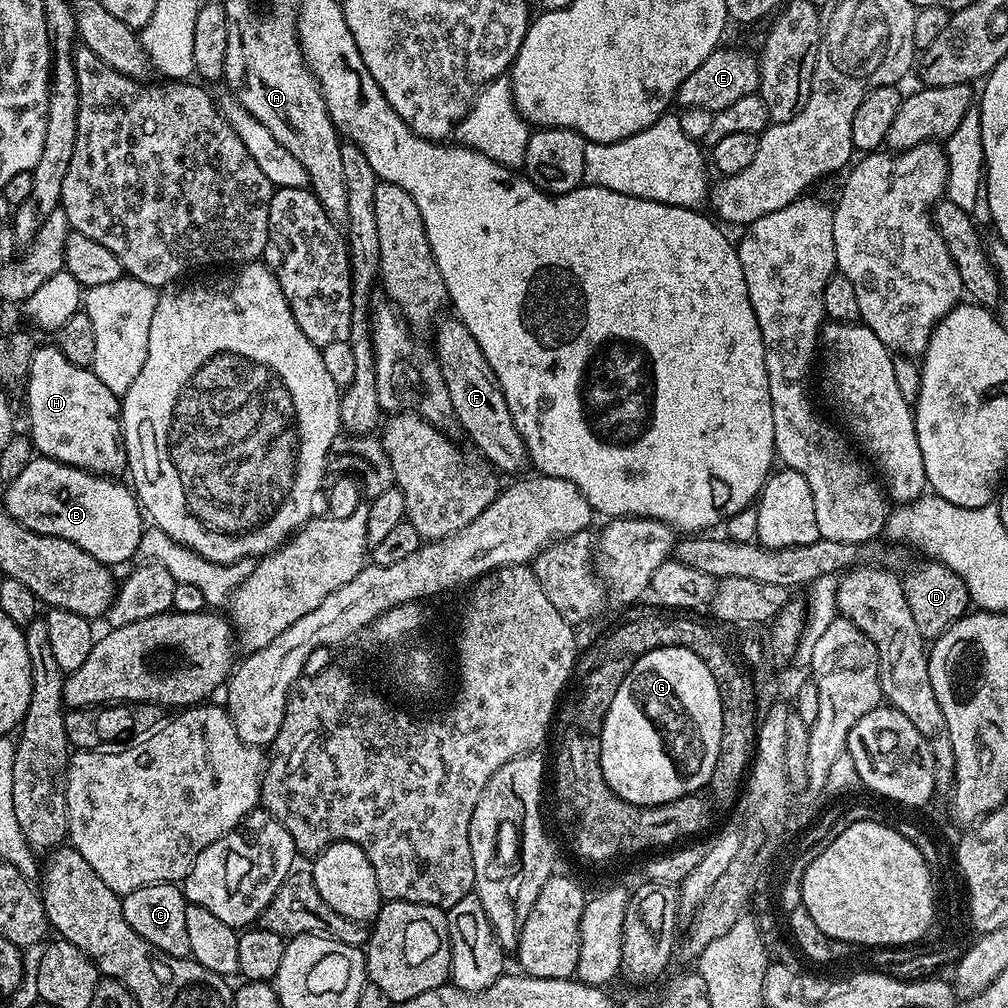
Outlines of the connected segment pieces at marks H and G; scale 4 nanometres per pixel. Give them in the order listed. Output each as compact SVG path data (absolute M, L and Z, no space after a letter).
M37 347L32 353L30 370L28 371L28 424L32 427L30 439L33 449L41 457L57 460L80 468L83 472L95 472L97 476L115 477L116 472L125 471L128 455L124 449L124 433L120 431L121 401L93 374L91 368L74 366L62 354L59 348Z
M670 646L669 648L652 649L649 652L641 651L638 656L636 661L631 661L628 672L624 675L622 686L618 686L618 692L604 716L600 733L600 749L603 753L601 766L602 774L605 775L610 790L614 790L614 794L618 794L618 798L622 798L634 806L657 808L659 804L674 802L675 799L683 796L699 793L714 774L719 756L719 742L722 741L722 700L719 698L718 686L714 682L714 677L707 670L705 662L690 650Z

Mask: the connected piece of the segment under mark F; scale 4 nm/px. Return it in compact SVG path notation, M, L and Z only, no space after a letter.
M441 319L435 325L437 328L434 355L440 364L446 390L450 390L455 423L464 427L465 434L472 439L473 444L482 452L480 454L483 459L491 464L497 473L523 473L523 468L527 469L530 464L526 442L518 434L518 426L514 426L514 418L510 414L510 406L506 406L502 386L490 362L486 362L486 354L482 354L482 346L478 346L474 334L466 330L460 319L451 319Z

